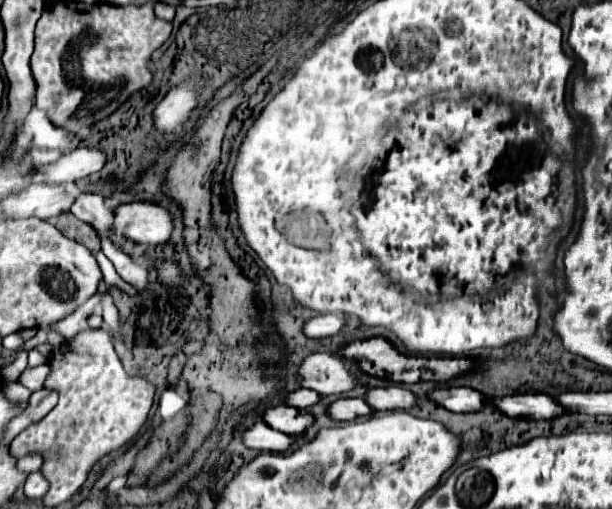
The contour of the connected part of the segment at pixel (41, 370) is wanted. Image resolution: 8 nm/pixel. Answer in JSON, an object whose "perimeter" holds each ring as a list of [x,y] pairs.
{"perimeter":[[[45,364],[43,366],[35,366],[35,368],[25,368],[21,372],[21,376],[17,378],[17,382],[27,386],[31,392],[35,392],[35,390],[43,388],[43,380],[45,380],[47,374],[49,374],[49,368]]]}

